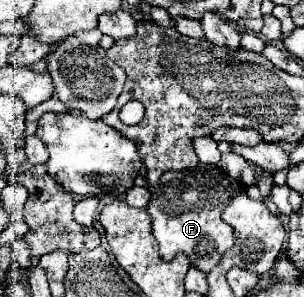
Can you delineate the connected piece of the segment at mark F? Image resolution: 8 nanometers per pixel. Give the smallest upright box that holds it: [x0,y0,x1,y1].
[147,164,239,272]

